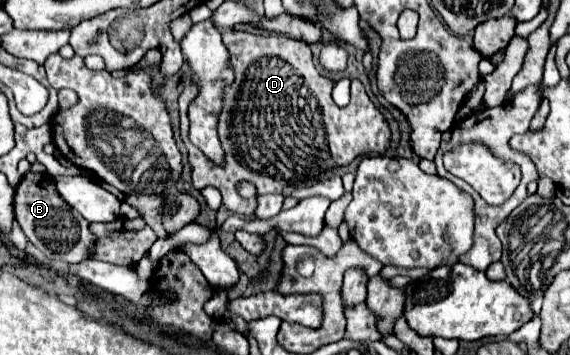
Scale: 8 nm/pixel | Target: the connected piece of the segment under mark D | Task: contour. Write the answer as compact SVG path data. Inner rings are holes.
M230 29L224 31L224 45L230 51L230 63L236 73L234 87L226 89L226 105L222 109L222 117L218 123L218 135L226 149L226 167L218 167L212 161L208 161L204 153L198 151L188 141L188 105L196 93L194 85L188 85L180 93L178 105L180 105L180 137L188 149L188 163L192 167L192 185L196 189L208 185L218 187L222 193L222 205L232 213L246 219L254 219L254 211L258 205L256 199L242 199L236 193L238 181L252 181L258 189L258 195L282 193L286 187L292 187L300 181L316 179L334 167L346 167L360 155L366 153L384 155L390 149L392 133L388 121L380 113L380 109L370 101L364 85L358 79L352 79L352 99L346 107L338 107L330 95L336 83L318 71L312 59L312 51L304 41L280 35L254 35L248 31Z

